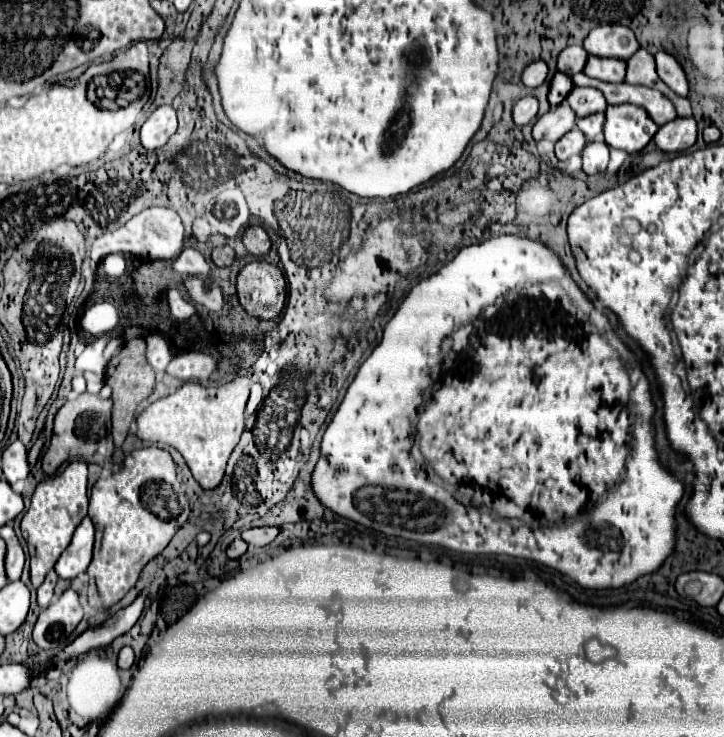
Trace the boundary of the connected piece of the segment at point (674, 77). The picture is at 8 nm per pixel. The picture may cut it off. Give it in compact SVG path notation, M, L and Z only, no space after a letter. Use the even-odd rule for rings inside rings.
M665 51L655 53L655 61L657 61L657 75L681 97L687 97L687 79L685 79L685 71L679 65L679 61Z

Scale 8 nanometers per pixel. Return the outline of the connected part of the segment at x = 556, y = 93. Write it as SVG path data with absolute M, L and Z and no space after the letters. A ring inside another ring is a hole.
M557 71L553 81L551 81L551 89L549 89L549 103L551 103L551 107L559 105L571 93L571 89L573 89L571 77Z

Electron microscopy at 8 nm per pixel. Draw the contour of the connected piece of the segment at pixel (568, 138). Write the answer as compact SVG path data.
M573 127L569 133L565 133L565 135L555 143L555 155L557 155L557 159L565 161L565 159L569 159L571 155L579 155L579 153L583 151L585 143L587 143L587 141L585 141L583 133L579 133L579 129Z

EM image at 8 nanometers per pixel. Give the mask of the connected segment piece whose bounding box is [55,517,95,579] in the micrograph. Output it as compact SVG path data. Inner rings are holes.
M89 517L81 521L81 525L73 533L73 541L59 557L55 571L61 579L75 579L79 573L85 573L91 563L91 551L93 551L93 523Z

